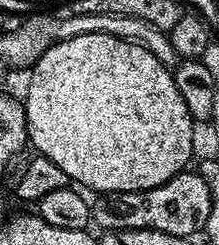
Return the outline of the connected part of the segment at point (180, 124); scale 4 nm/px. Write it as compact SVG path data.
M103 33L76 35L72 39L64 39L52 47L48 47L48 51L44 51L44 55L40 55L38 62L29 70L28 76L30 76L30 82L26 85L24 104L26 107L26 135L29 144L35 145L38 148L35 150L41 156L52 159L52 163L56 163L56 167L60 167L60 171L64 171L64 175L75 186L86 191L95 189L95 194L98 195L144 191L168 183L168 179L183 172L189 166L186 164L192 161L194 157L193 143L196 140L196 134L194 134L196 122L191 117L188 107L184 107L184 99L180 99L180 91L176 91L173 72L167 65L160 63L160 59L156 59L156 55L152 55L152 51L131 41L116 39L116 35L104 35Z

